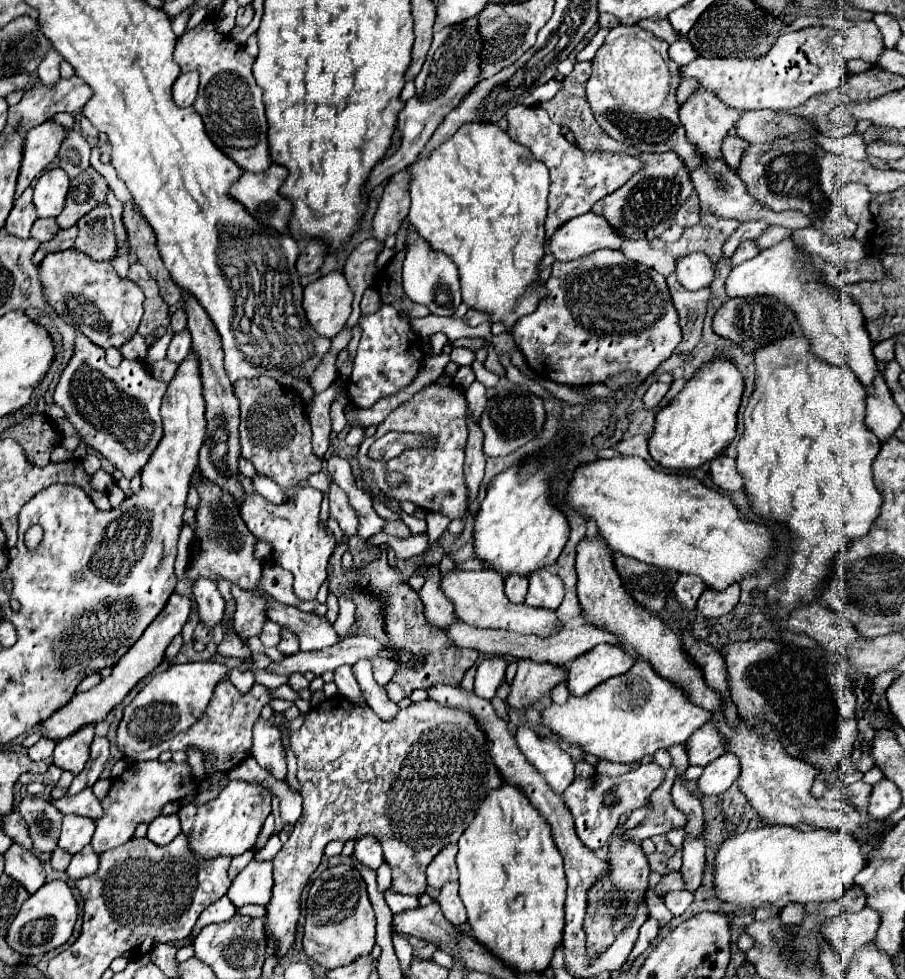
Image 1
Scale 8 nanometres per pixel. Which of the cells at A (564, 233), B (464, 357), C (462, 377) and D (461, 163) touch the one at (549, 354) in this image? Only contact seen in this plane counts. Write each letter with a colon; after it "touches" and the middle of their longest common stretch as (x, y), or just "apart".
A: touches (587, 255)
B: apart
C: apart
D: touches (533, 309)

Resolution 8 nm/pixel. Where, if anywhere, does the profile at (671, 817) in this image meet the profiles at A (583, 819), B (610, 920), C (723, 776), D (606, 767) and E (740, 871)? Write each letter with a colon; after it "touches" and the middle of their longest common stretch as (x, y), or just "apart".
A: touches (657, 787)
B: touches (626, 839)
C: apart
D: apart
E: apart

